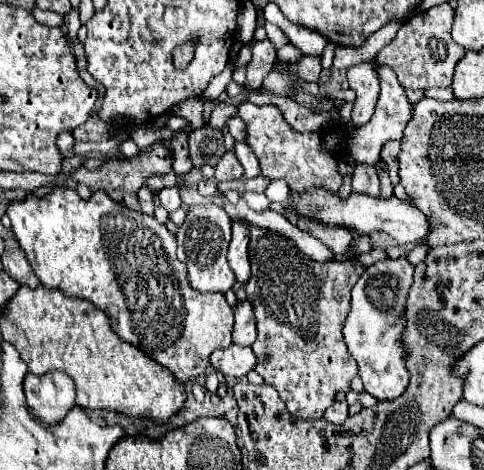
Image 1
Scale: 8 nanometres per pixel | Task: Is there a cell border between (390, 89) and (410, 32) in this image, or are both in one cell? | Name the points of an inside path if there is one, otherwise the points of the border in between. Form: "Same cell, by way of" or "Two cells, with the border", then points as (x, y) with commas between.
Two cells, with the border (377, 64), (385, 64), (387, 67), (390, 67), (396, 73), (397, 79), (400, 81), (400, 84), (405, 89)

